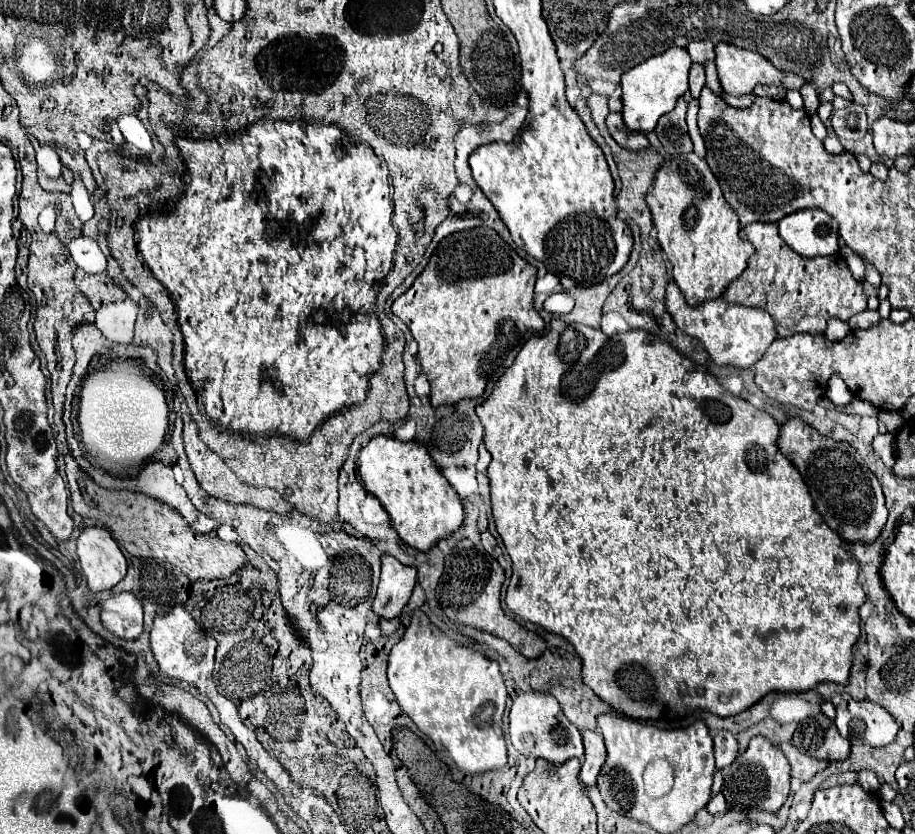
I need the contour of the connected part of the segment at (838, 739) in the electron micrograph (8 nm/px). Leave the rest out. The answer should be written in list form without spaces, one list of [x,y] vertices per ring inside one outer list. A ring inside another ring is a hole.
[[[824,713],[816,717],[804,719],[792,743],[806,755],[822,761],[844,761],[850,755],[850,741],[838,733],[834,721],[830,721]]]

